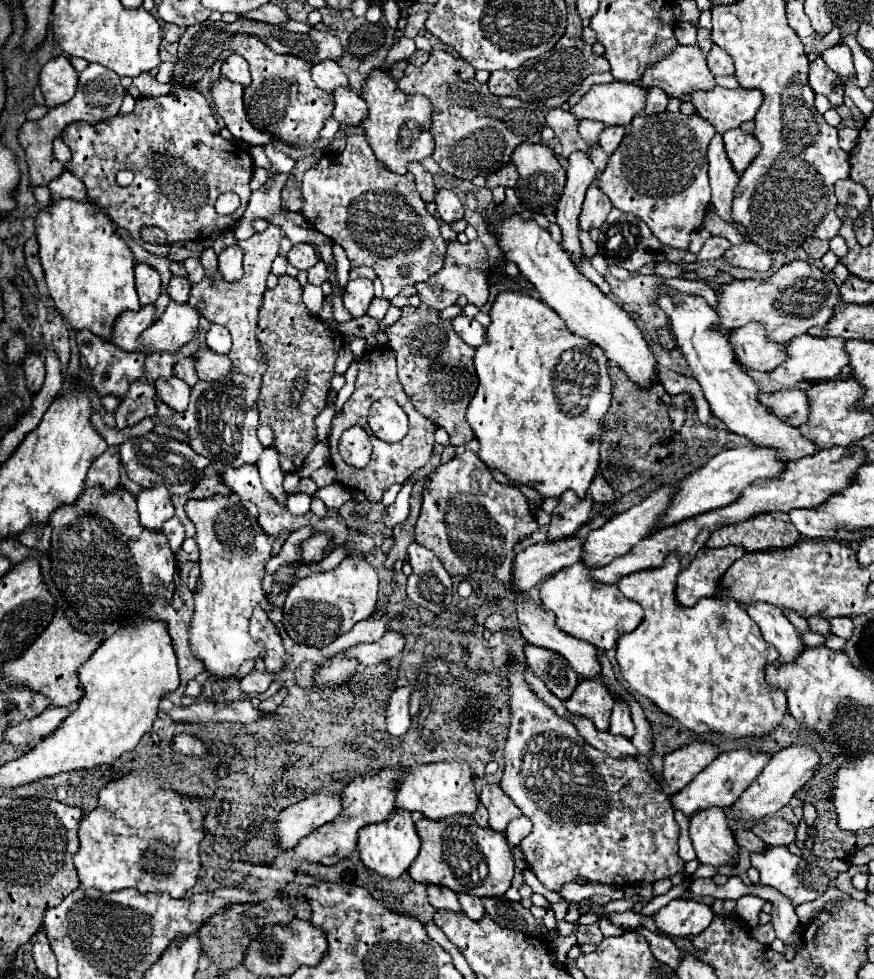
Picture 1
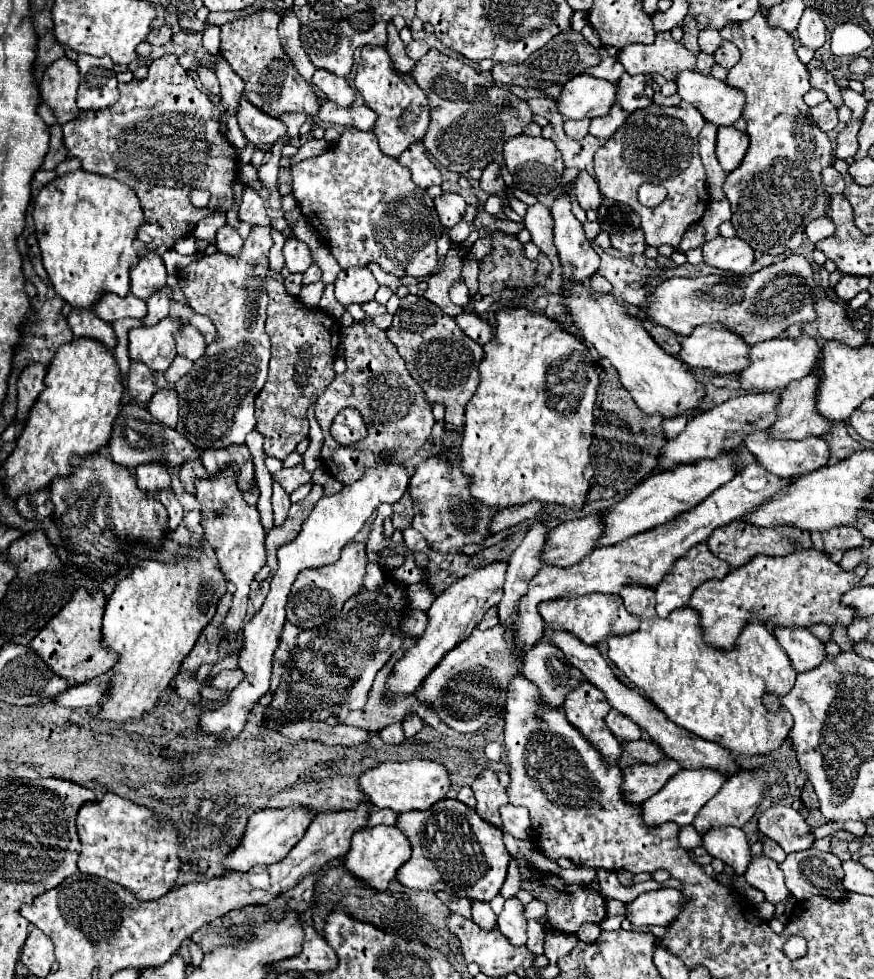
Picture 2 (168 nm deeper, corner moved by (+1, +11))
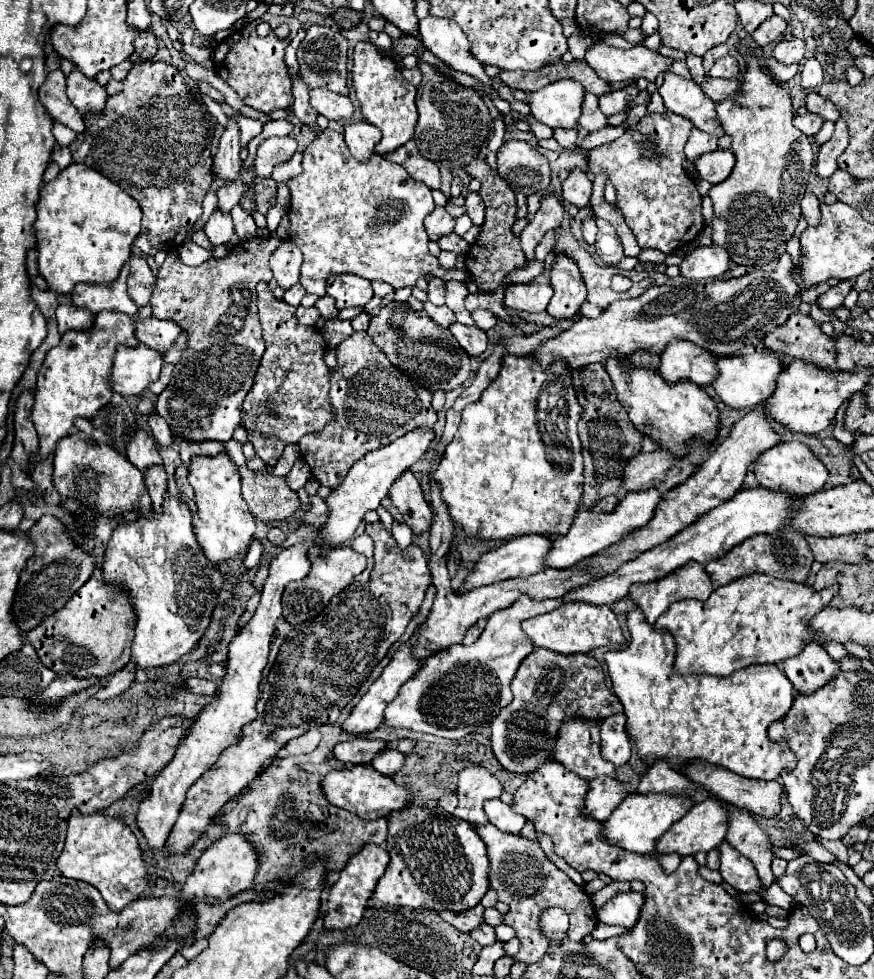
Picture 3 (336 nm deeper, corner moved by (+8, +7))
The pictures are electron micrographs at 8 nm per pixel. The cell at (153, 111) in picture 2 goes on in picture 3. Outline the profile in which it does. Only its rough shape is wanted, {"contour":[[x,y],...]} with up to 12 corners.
{"contour":[[164,61],[86,115],[74,161],[178,249],[212,183],[216,117]]}

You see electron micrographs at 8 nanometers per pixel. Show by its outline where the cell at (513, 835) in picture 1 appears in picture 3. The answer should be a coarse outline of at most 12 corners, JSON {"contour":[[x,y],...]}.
{"contour":[[488,799],[488,821],[504,833],[520,833],[526,819],[504,801]]}

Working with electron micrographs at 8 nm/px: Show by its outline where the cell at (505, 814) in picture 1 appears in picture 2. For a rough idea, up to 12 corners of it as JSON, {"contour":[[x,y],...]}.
{"contour":[[495,771],[471,785],[481,819],[501,827],[499,807],[509,803]]}

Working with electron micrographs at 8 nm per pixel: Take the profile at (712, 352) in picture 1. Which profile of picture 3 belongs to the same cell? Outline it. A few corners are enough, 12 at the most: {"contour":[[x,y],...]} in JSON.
{"contour":[[778,443],[754,461],[764,489],[810,495],[828,469],[808,445]]}

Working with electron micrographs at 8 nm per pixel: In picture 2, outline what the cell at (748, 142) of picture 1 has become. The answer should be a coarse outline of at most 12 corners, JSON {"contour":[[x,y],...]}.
{"contour":[[719,127],[717,159],[731,173],[749,147],[735,127]]}

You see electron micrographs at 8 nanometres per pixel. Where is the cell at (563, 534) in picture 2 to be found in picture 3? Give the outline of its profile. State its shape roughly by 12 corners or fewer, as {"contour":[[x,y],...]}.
{"contour":[[552,537],[484,553],[456,593],[544,571]]}

